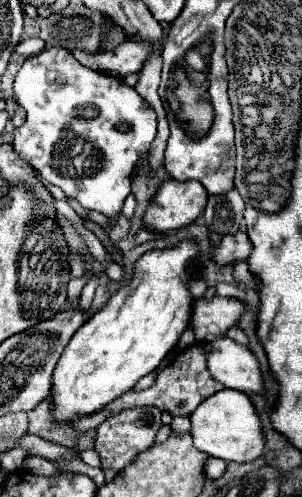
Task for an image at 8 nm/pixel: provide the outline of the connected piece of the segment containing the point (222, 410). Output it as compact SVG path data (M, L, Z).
M223 388L221 392L215 392L207 400L203 400L189 418L193 444L213 458L221 458L225 462L251 462L263 452L265 438L261 432L259 416L251 400L239 390Z

